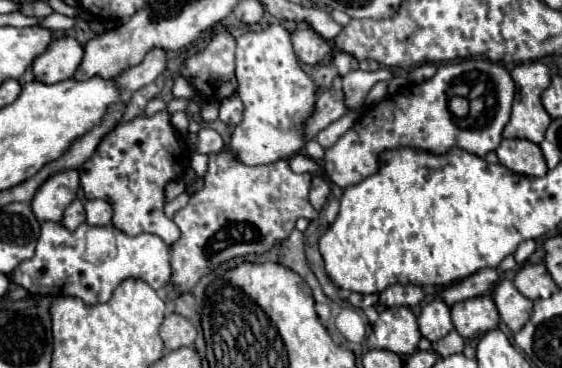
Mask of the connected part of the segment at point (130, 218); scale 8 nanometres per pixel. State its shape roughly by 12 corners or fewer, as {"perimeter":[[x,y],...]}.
{"perimeter":[[167,112],[117,124],[79,168],[129,236],[177,242],[165,184],[189,150]]}

